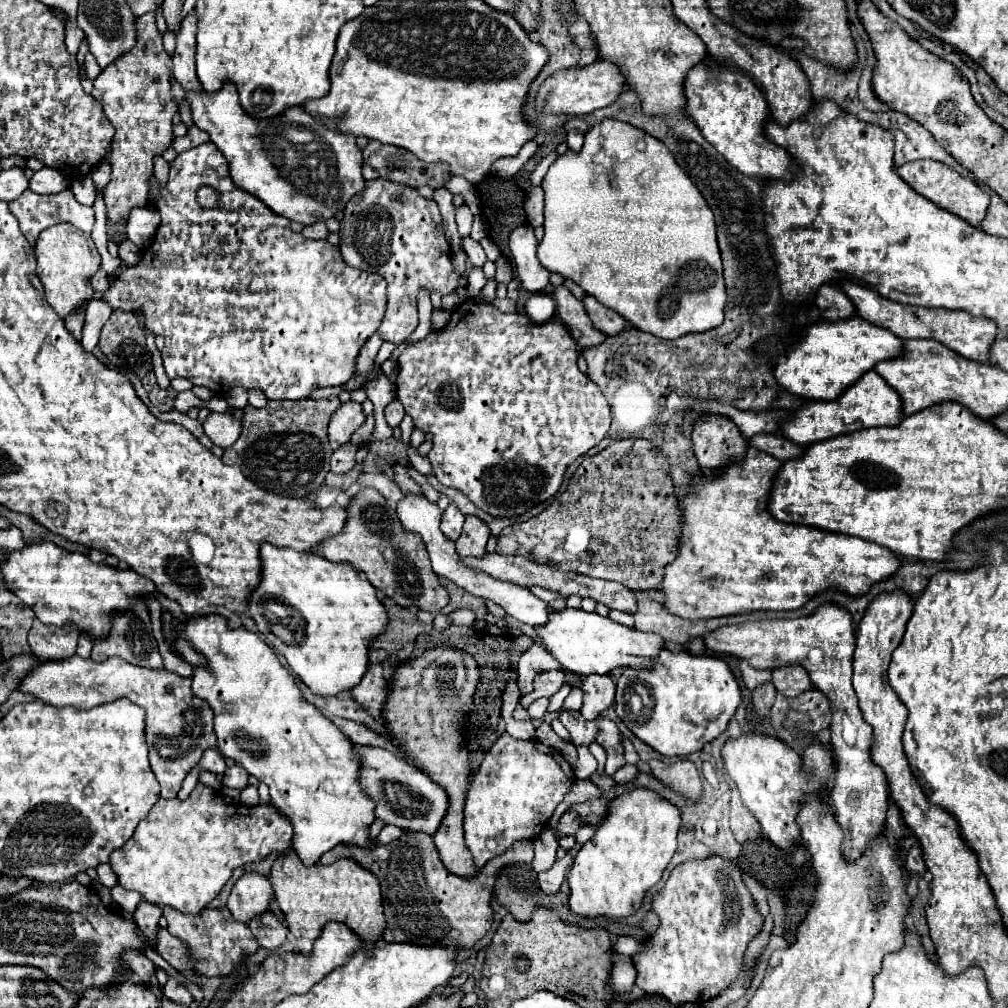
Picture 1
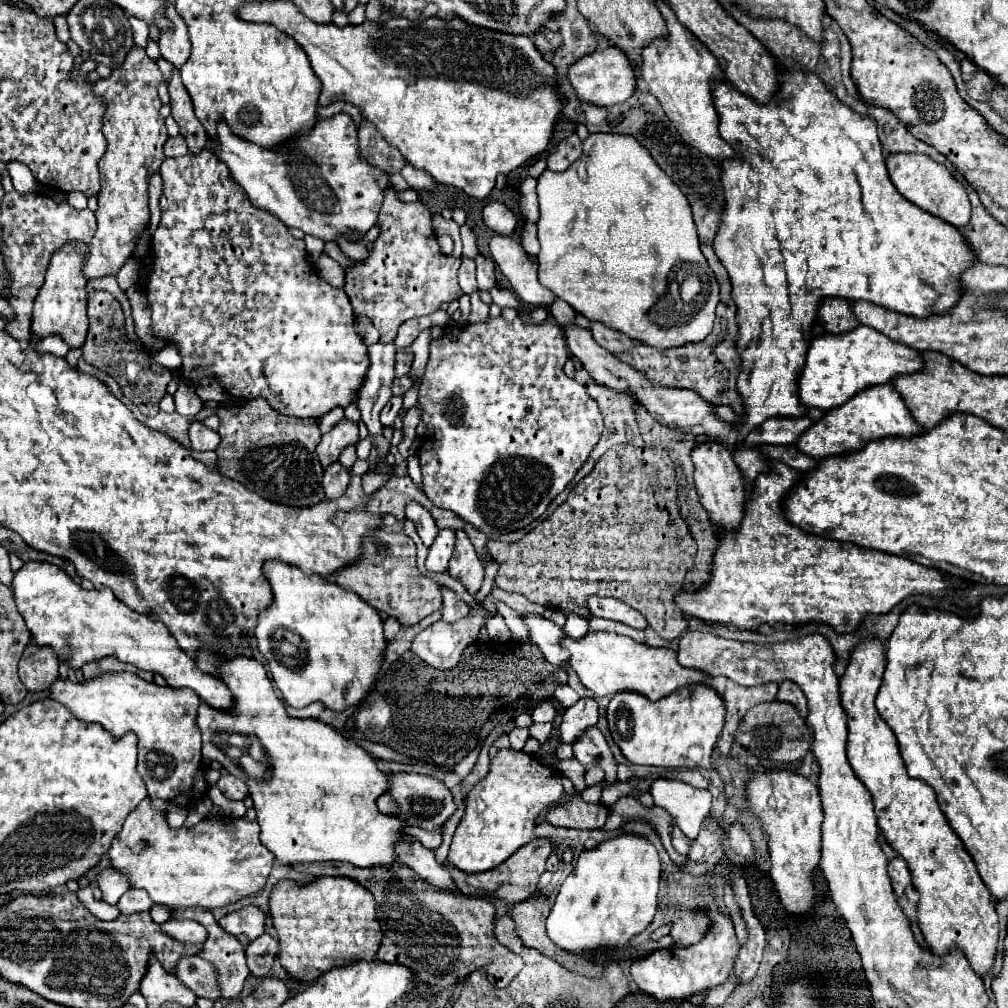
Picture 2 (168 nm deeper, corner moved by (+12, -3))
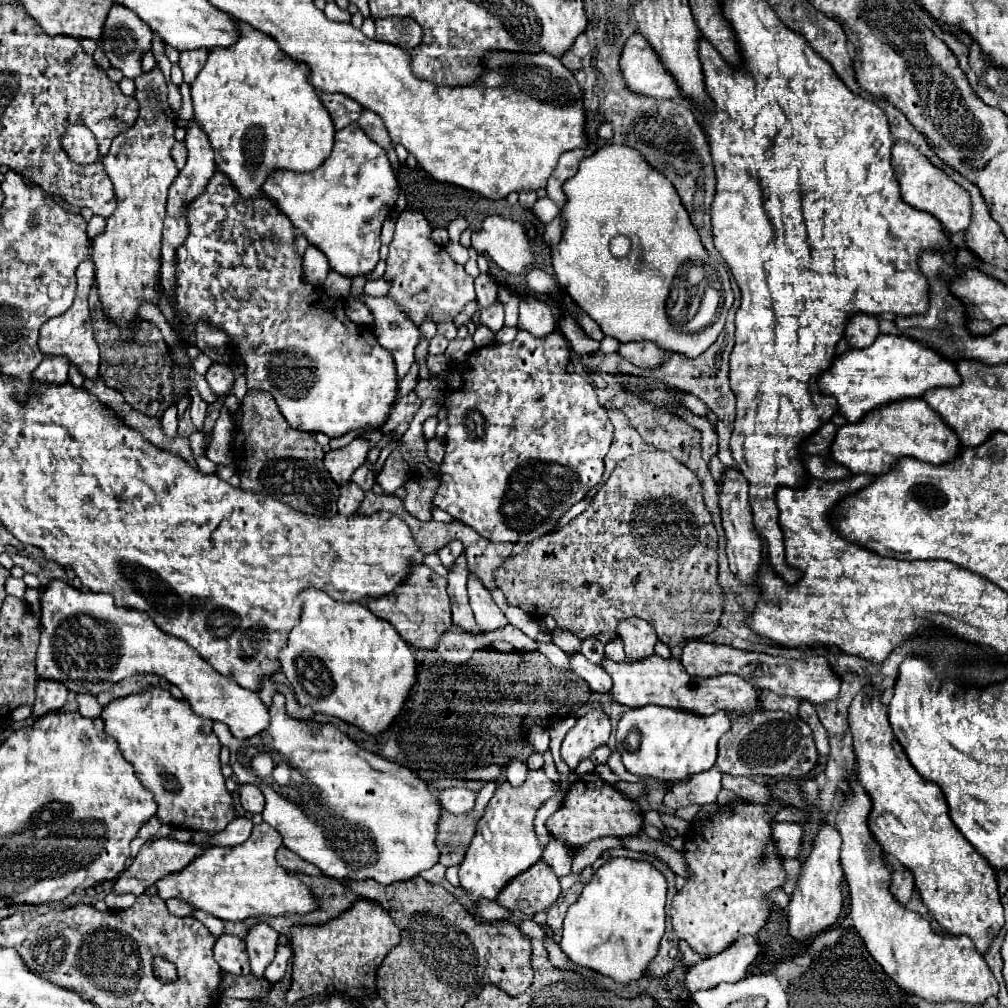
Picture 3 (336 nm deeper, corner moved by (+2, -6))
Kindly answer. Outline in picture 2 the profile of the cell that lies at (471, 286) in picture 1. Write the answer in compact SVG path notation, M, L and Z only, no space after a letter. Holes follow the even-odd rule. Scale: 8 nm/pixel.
M473 293L471 295L471 315L467 319L469 325L475 325L475 323L483 323L487 321L489 317L489 305L485 305L481 299L479 299L479 293Z

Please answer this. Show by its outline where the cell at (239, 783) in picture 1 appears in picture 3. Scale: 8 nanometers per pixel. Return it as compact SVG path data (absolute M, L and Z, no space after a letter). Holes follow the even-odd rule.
M243 784L243 786L239 788L239 800L241 800L243 808L249 810L251 814L263 812L263 806L265 806L263 794L261 794L261 790L259 790L255 784Z

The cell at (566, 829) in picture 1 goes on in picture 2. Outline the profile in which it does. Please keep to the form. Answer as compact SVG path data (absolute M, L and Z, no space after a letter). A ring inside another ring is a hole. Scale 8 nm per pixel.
M535 839L529 841L527 845L523 845L515 855L511 855L505 863L501 863L499 867L485 871L485 873L475 873L475 875L467 875L455 867L451 867L451 873L455 877L457 887L461 889L463 895L471 895L471 897L499 897L505 899L507 903L521 903L525 899L529 899L531 895L537 893L537 881L541 877L541 873L545 871L545 861L553 851L553 843L547 839Z

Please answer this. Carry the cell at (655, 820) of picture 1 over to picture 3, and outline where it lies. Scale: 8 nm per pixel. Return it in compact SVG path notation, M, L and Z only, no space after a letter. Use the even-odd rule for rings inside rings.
M613 858L603 864L593 878L583 886L575 904L569 906L563 920L561 950L579 966L591 968L615 982L631 982L645 974L649 960L657 954L659 942L665 932L665 902L667 902L667 878L645 860Z

